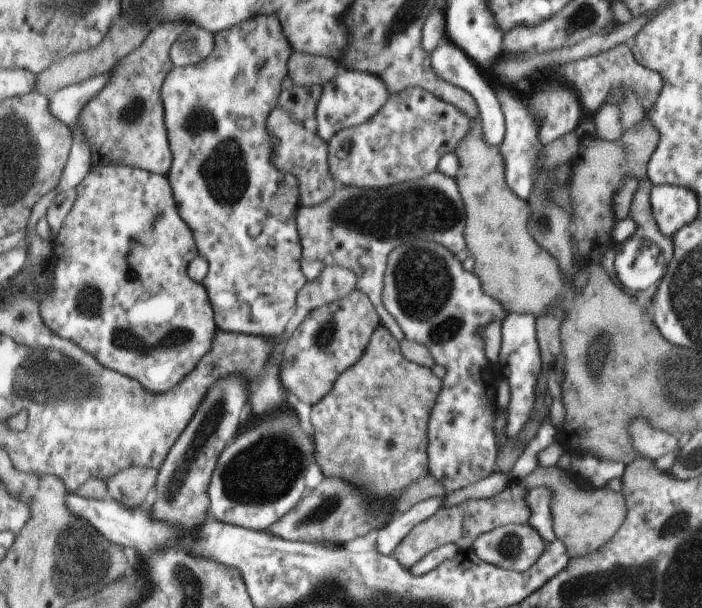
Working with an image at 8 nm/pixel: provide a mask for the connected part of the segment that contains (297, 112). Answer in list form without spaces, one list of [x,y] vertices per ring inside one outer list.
[[[294,85],[280,96],[280,107],[288,110],[293,118],[306,125],[306,120],[314,119],[322,90],[320,85],[312,87]]]

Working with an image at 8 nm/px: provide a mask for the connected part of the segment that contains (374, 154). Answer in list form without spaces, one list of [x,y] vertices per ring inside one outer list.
[[[422,87],[391,94],[390,100],[375,117],[352,129],[337,133],[327,143],[332,179],[337,186],[380,190],[425,178],[438,169],[439,162],[446,154],[454,153],[462,144],[470,125],[471,120],[466,115]]]

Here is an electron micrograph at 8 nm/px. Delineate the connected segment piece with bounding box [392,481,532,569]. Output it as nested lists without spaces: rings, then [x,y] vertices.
[[[509,481],[508,486],[488,499],[466,500],[462,504],[456,504],[451,508],[439,509],[433,516],[419,523],[405,538],[410,540],[410,548],[402,548],[404,541],[397,546],[393,558],[399,560],[404,567],[410,569],[422,556],[426,556],[430,550],[442,546],[442,544],[454,543],[461,550],[468,550],[485,533],[491,532],[496,527],[502,527],[511,523],[527,524],[532,518],[531,508],[527,503],[530,490],[520,484],[520,481]]]

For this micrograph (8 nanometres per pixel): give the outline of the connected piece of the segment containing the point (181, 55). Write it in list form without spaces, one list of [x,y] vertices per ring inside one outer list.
[[[190,25],[171,47],[169,58],[176,67],[198,64],[214,51],[215,36],[204,28]]]

